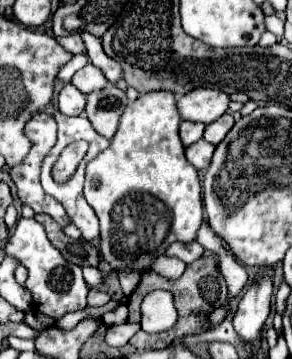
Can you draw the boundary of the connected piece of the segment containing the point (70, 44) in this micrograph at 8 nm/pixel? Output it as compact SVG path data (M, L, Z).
M71 34L71 36L65 36L65 38L57 38L69 52L73 52L73 54L85 54L87 56L87 52L85 52L85 44L83 44L83 40L77 36L77 34Z

